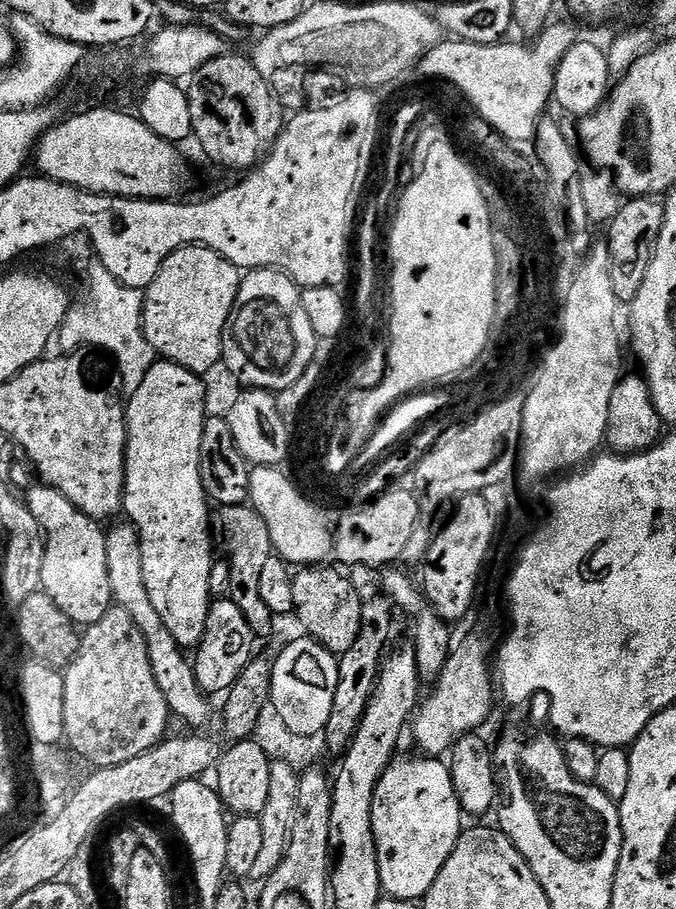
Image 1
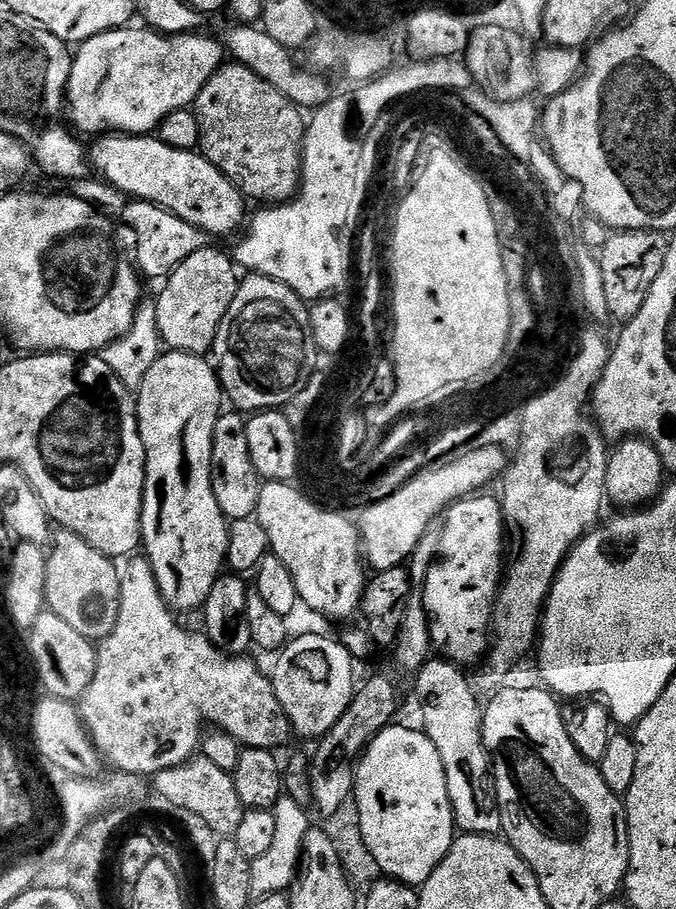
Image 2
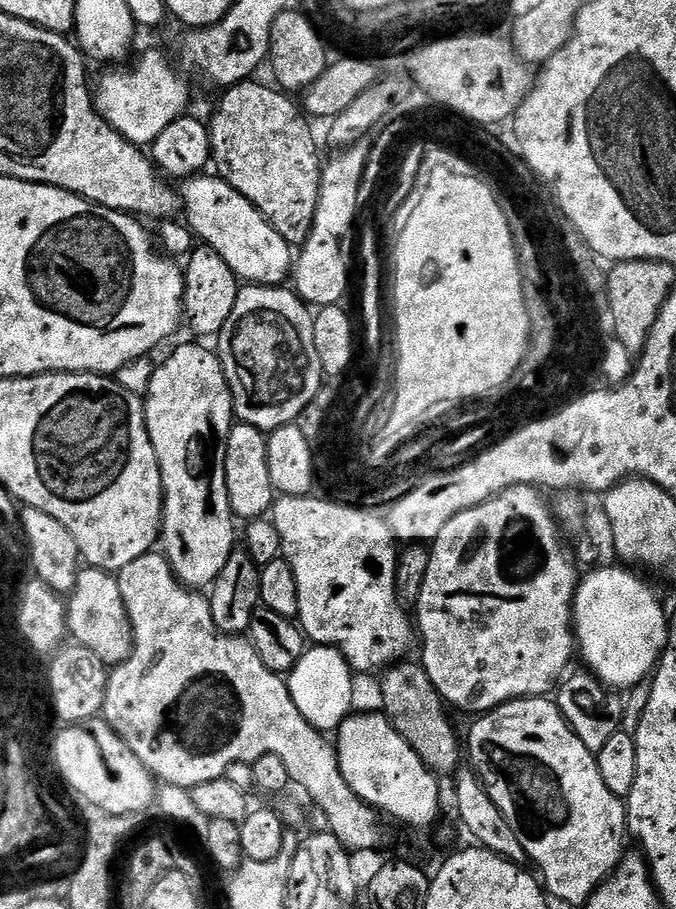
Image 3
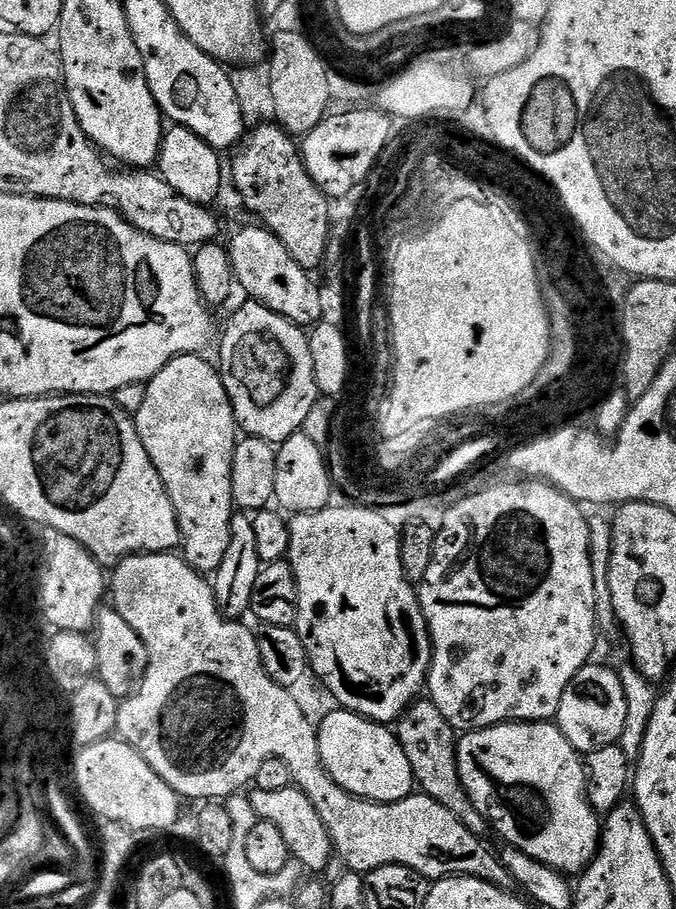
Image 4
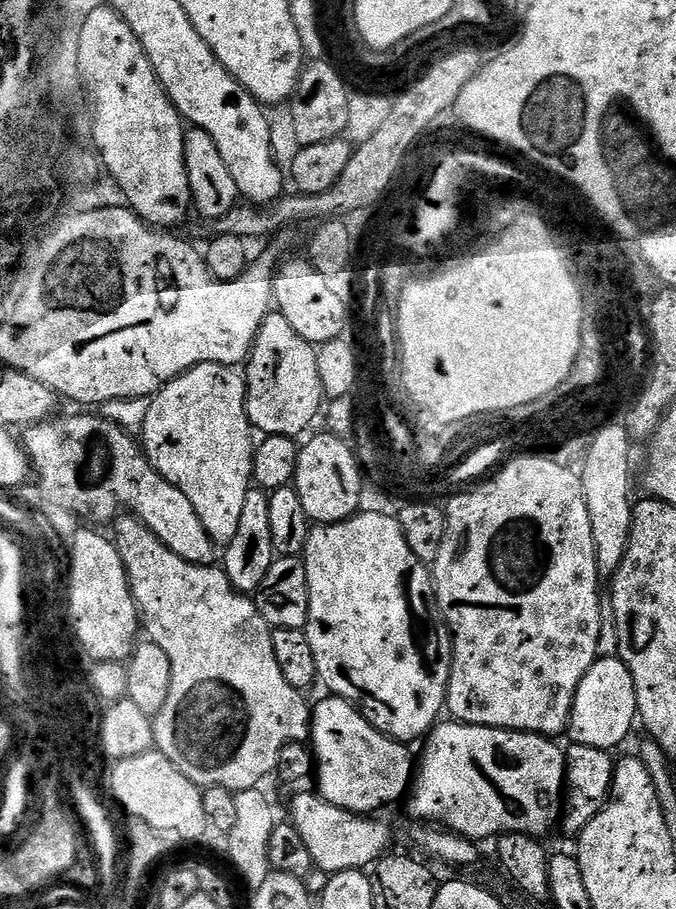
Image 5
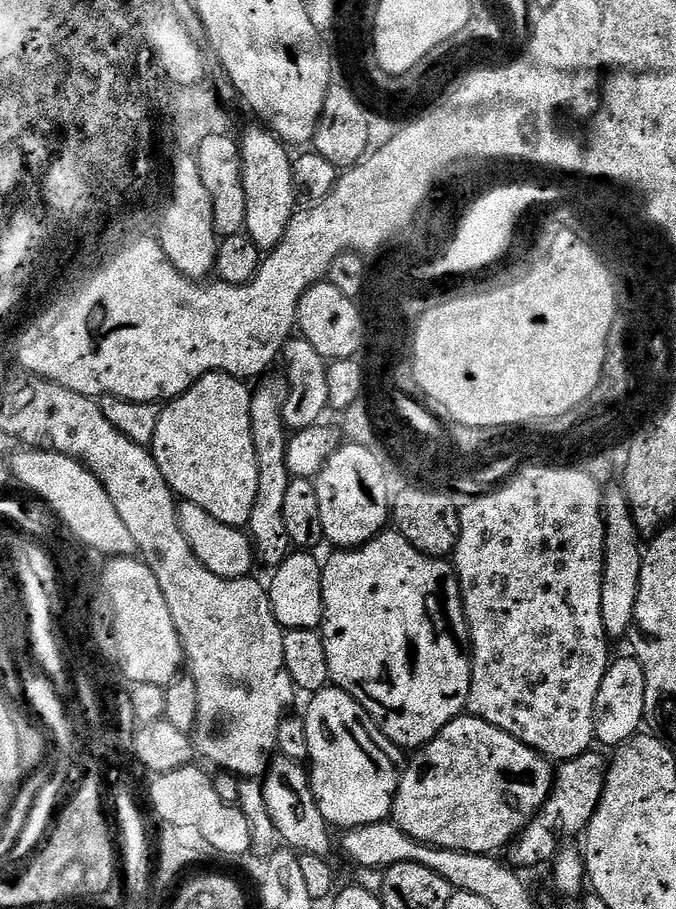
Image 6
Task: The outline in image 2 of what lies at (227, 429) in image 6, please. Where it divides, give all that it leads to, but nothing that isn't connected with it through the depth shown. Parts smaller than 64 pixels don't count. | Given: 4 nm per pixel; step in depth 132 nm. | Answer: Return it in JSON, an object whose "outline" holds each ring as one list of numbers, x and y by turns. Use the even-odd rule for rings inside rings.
{"outline":[[165,351,158,362,150,366,146,378,142,378,142,386,134,396,138,430,146,450,140,538,143,551,152,564,162,598,177,613,203,609,214,582,220,579,226,568,230,521,222,514,222,506,218,506,218,498,214,498,212,485,214,426,222,411,222,385,217,369,206,361,204,356,195,356,189,352]]}

